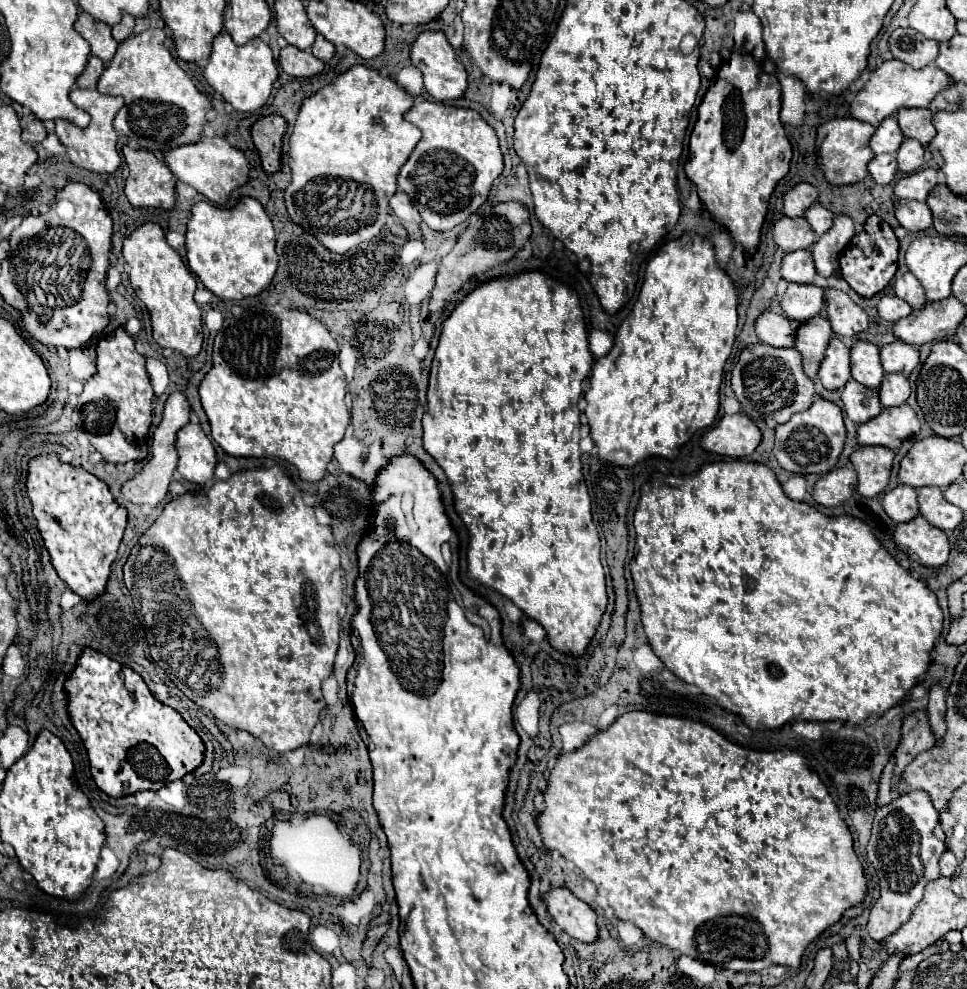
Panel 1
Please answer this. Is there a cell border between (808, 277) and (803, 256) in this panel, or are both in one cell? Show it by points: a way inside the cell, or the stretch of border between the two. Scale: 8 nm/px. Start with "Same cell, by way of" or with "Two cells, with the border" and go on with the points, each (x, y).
Same cell, by way of (809, 267)

